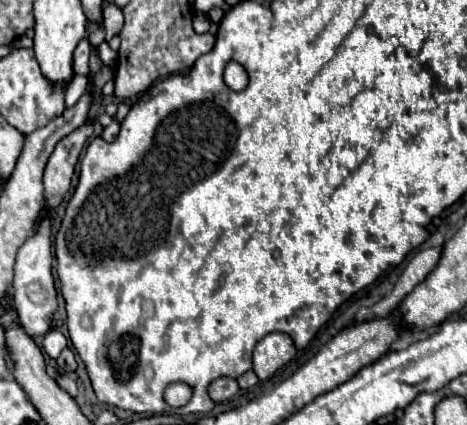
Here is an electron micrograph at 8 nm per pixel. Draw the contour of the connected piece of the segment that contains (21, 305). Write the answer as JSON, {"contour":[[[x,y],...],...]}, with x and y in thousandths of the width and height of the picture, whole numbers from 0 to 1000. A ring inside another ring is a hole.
{"contour":[[[96,511],[75,534],[75,553],[66,553],[54,576],[36,595],[32,633],[28,633],[28,722],[36,732],[36,751],[45,774],[62,793],[96,788],[109,774],[109,751],[122,727],[122,680],[109,647],[109,572],[105,572],[105,544],[109,544],[109,511]]]}

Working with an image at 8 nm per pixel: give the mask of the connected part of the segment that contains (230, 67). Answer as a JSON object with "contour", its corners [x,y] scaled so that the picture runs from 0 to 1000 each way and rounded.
{"contour":[[[490,144],[486,158],[482,158],[482,172],[478,172],[478,186],[482,186],[484,200],[499,214],[516,214],[531,200],[533,181],[516,153],[507,144]]]}

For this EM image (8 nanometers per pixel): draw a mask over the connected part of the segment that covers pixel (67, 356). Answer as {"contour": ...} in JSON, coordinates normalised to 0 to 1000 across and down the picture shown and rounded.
{"contour":[[[148,821],[133,826],[126,840],[120,845],[120,861],[131,878],[152,878],[165,868],[165,854],[161,854],[161,840]]]}

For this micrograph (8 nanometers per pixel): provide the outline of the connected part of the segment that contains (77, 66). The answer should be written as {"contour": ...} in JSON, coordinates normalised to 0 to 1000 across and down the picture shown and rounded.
{"contour":[[[173,92],[161,125],[156,125],[156,167],[165,176],[191,172],[191,129],[195,129],[195,106],[186,92]]]}

